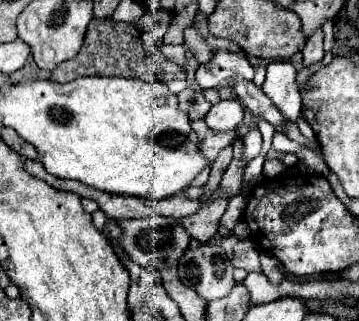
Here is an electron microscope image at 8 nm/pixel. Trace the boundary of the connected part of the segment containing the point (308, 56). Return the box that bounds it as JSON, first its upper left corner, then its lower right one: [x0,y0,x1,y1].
[302,31,324,67]

